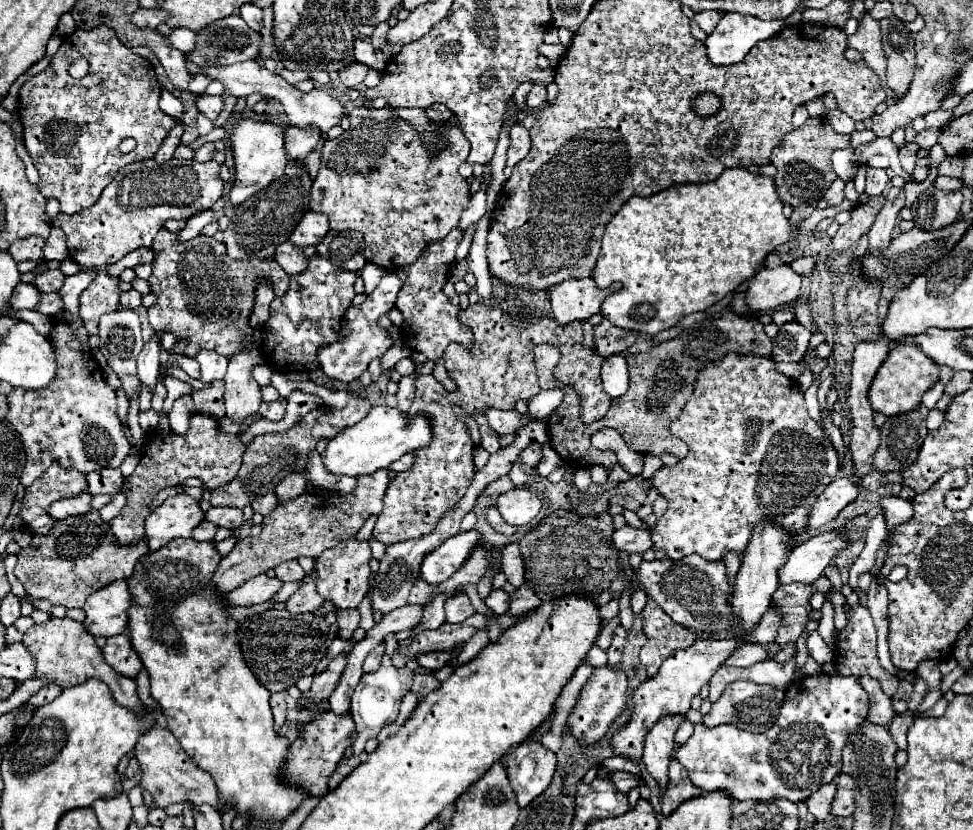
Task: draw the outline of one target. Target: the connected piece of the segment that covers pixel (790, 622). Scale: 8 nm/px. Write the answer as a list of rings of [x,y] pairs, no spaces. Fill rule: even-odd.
[[[818,577],[812,585],[802,583],[790,583],[790,585],[778,585],[772,597],[772,607],[780,613],[780,627],[776,633],[774,643],[796,643],[798,637],[804,633],[806,623],[810,621],[812,605],[810,597],[814,593],[828,593],[832,587],[830,579]]]

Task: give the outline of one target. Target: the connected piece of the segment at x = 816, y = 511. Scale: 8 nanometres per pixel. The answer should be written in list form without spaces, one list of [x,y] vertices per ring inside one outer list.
[[[836,477],[824,489],[824,493],[818,497],[818,501],[814,503],[810,517],[808,517],[808,523],[806,523],[806,531],[818,529],[818,527],[830,523],[856,497],[858,497],[858,487],[846,477]]]

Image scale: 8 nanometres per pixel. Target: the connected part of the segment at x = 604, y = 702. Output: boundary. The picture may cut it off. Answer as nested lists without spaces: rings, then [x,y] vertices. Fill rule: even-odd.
[[[596,667],[586,685],[580,689],[578,701],[574,709],[568,715],[568,729],[574,739],[578,739],[584,745],[594,745],[598,743],[606,733],[610,723],[622,715],[628,703],[628,677],[620,669],[610,669],[606,667]]]

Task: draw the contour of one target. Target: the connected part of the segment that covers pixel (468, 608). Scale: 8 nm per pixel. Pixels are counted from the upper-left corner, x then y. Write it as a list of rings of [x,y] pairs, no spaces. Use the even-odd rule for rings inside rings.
[[[464,593],[456,595],[456,597],[450,597],[444,607],[446,607],[446,621],[448,623],[460,623],[460,621],[464,621],[470,615],[476,613],[470,599]]]

